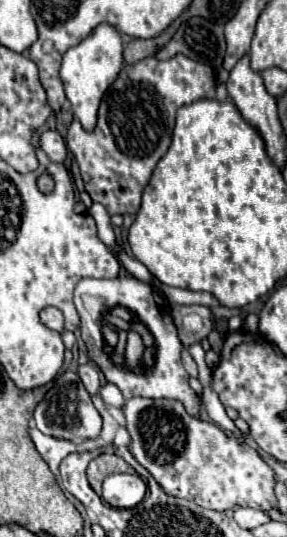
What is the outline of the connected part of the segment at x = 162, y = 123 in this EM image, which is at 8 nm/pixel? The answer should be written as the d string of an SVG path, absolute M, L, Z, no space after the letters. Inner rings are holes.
M152 56L138 64L126 64L100 102L96 128L86 132L74 120L66 136L90 198L104 204L108 214L136 214L152 170L170 146L176 110L184 102L214 98L214 88L214 70L186 56L170 60L156 60Z

